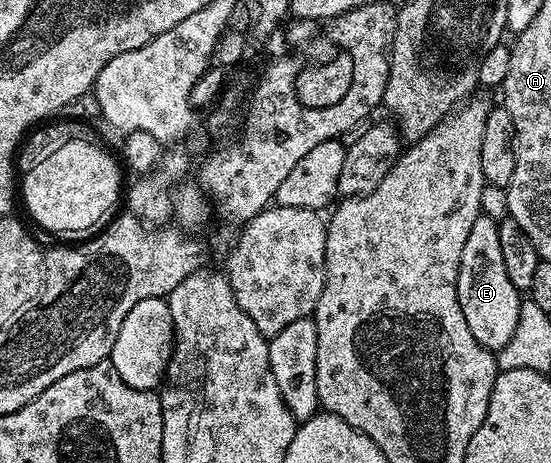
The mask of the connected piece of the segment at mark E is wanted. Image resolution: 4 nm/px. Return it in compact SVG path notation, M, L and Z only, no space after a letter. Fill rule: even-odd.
M482 214L470 226L470 235L466 238L466 246L462 246L462 262L458 270L458 306L462 306L462 315L466 318L466 326L470 326L470 334L484 348L499 350L510 342L514 334L514 326L518 326L518 314L522 299L521 289L506 278L506 262L502 262L502 245L498 242L499 223L491 220L488 214Z

